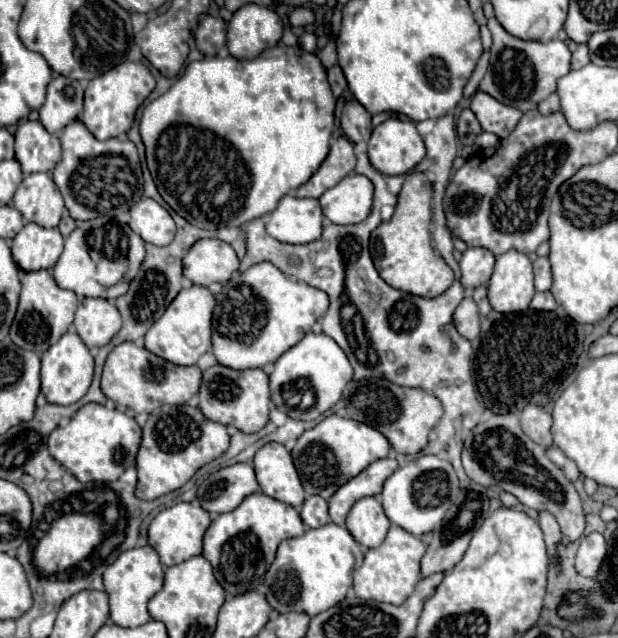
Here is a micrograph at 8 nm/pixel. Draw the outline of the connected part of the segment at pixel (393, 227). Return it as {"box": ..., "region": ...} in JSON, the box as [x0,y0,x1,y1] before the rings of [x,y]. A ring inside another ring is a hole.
{"box":[370,172,452,298],"region":[[[422,172],[408,174],[400,194],[394,216],[390,222],[382,222],[370,238],[370,254],[378,274],[396,290],[404,290],[422,298],[434,298],[444,294],[452,282],[452,268],[438,256],[430,244],[430,224],[432,224],[432,182]]]}

